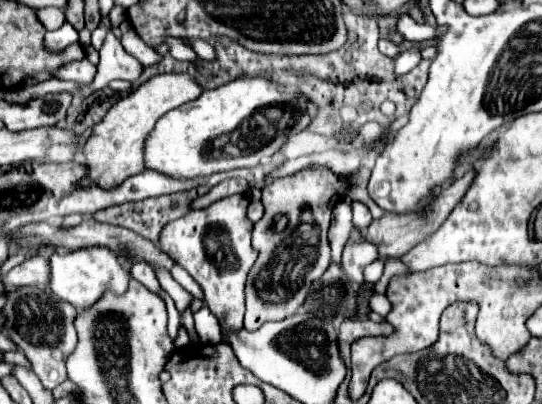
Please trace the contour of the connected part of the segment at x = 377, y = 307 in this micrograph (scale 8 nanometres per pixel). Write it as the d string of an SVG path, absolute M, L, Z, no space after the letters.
M372 294L368 302L370 302L370 310L378 312L380 316L386 316L390 312L390 308L392 308L390 300L386 298L386 294Z

